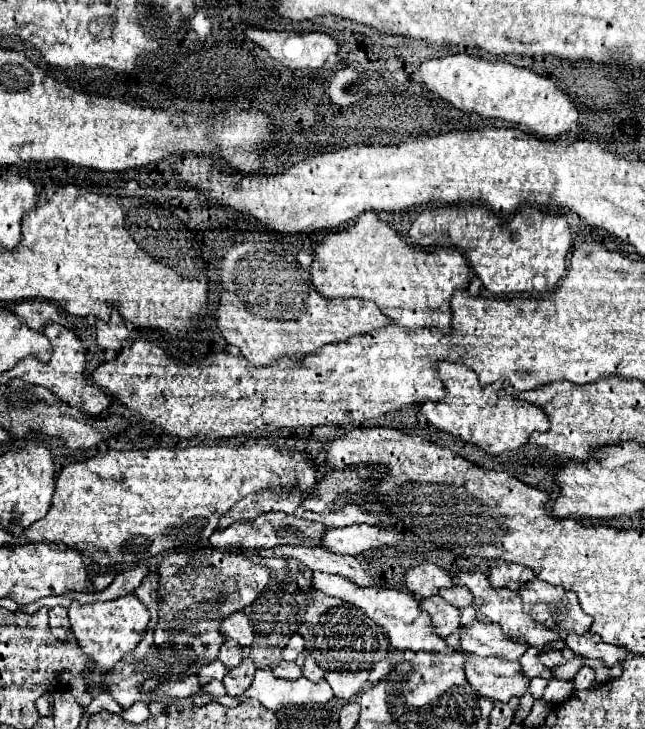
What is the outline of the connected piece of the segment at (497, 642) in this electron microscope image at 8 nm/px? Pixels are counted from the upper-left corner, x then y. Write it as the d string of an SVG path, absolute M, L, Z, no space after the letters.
M473 619L471 623L463 625L459 629L459 647L463 649L463 635L477 635L475 637L475 651L481 657L505 657L505 659L517 659L527 645L523 643L513 643L511 639L505 639L505 635L501 635L501 629L493 623L485 623L479 619Z

